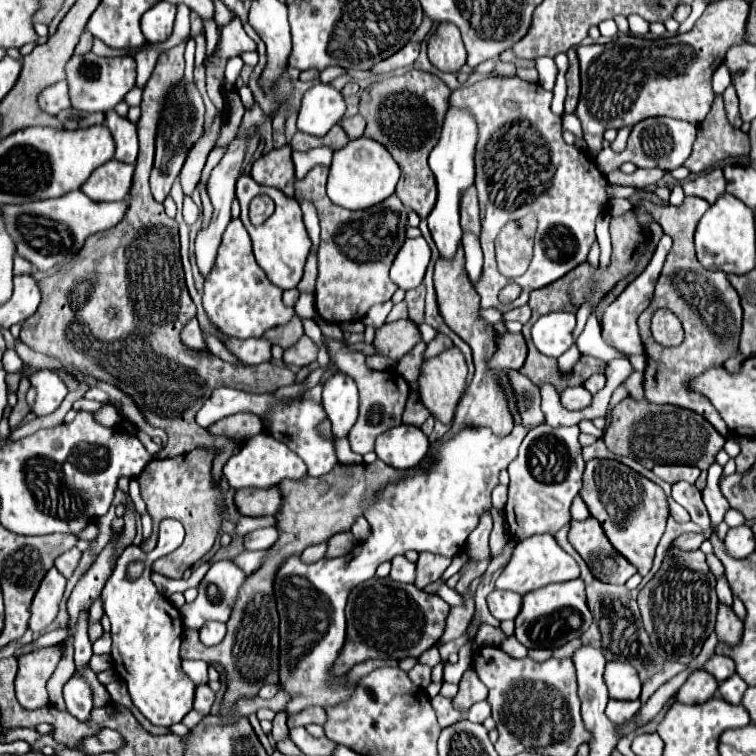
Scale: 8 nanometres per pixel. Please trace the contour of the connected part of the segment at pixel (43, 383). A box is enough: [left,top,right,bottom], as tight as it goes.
[30,371,68,417]

